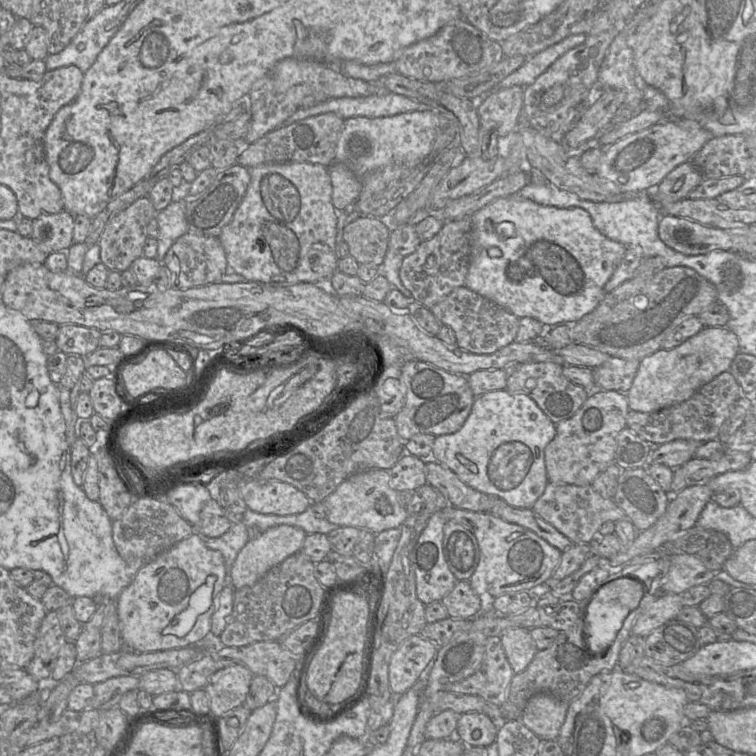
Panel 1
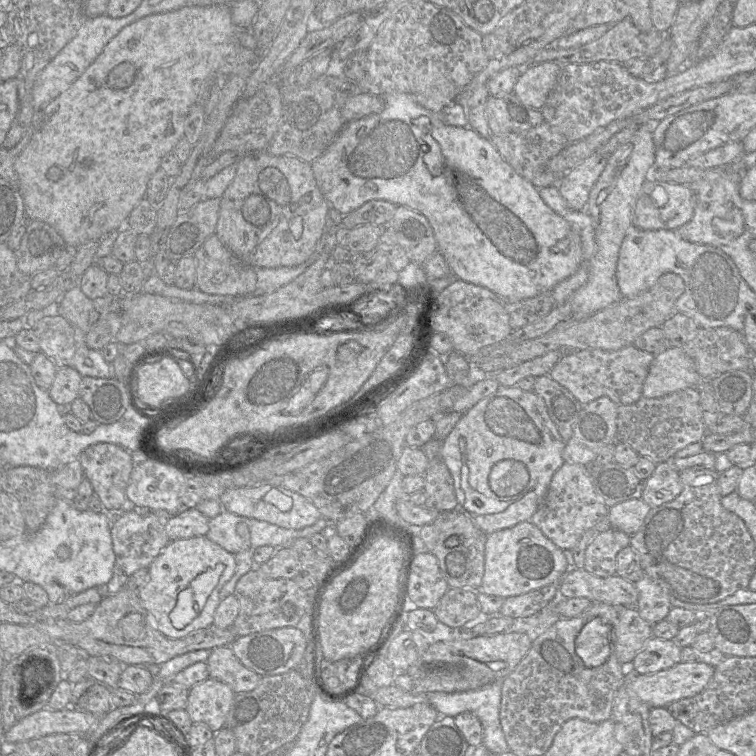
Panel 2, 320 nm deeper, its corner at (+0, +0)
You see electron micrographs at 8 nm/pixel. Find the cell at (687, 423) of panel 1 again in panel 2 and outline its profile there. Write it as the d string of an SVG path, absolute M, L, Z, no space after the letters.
M696 387L678 390L658 398L641 397L630 405L618 405L616 442L628 444L639 456L652 460L655 464L670 461L679 450L689 444L700 442L707 434L700 405L700 393Z

